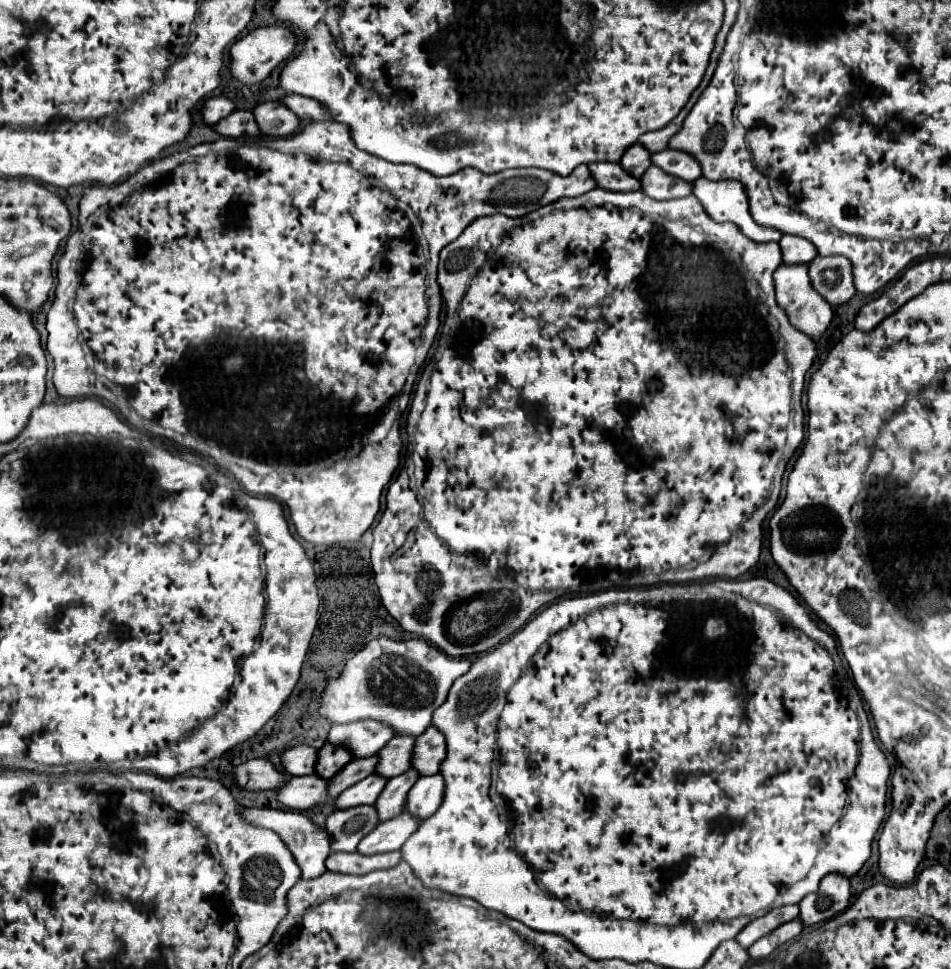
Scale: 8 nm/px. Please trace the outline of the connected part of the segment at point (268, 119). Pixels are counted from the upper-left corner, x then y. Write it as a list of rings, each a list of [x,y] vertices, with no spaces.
[[[280,101],[260,103],[252,113],[258,127],[270,137],[288,137],[294,135],[300,127],[300,119],[296,117],[296,113],[288,111],[288,107],[284,107],[284,103]]]

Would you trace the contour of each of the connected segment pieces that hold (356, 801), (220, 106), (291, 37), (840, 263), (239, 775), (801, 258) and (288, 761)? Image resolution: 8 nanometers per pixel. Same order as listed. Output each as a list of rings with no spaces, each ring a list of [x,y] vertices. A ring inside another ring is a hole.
[[[376,773],[368,775],[354,787],[348,787],[348,791],[344,791],[336,799],[336,807],[348,809],[348,807],[358,807],[358,805],[374,805],[376,799],[380,797],[380,791],[384,789],[384,783],[386,779],[382,775],[376,775]]]
[[[210,97],[202,107],[202,117],[208,125],[216,125],[220,119],[236,111],[236,105],[228,97]]]
[[[268,25],[268,27],[258,27],[254,31],[250,31],[246,37],[242,37],[240,41],[236,41],[230,49],[230,71],[232,75],[242,81],[242,83],[258,83],[264,81],[282,61],[286,61],[288,57],[294,55],[298,45],[298,37],[296,33],[292,33],[290,29],[282,27],[282,25]]]
[[[842,255],[832,257],[816,257],[810,263],[810,279],[812,287],[832,305],[846,303],[854,293],[852,281],[852,263]]]
[[[252,759],[242,763],[234,771],[236,783],[248,791],[276,791],[288,783],[290,775],[276,769],[276,765],[268,759]]]
[[[784,235],[780,239],[780,249],[782,249],[782,259],[788,265],[810,263],[816,257],[816,247],[812,243],[808,243],[804,237]]]
[[[296,745],[282,753],[284,769],[286,769],[286,773],[290,773],[294,777],[316,773],[316,759],[318,759],[318,749],[314,749],[310,745]]]

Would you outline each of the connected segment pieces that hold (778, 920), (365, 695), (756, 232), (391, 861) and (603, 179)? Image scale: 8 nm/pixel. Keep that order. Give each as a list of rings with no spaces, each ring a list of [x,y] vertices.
[[[798,905],[776,907],[776,909],[768,911],[766,915],[752,919],[752,921],[736,935],[736,939],[738,939],[738,943],[740,943],[744,949],[748,949],[756,939],[768,935],[768,933],[770,933],[772,929],[776,929],[778,925],[782,925],[782,923],[798,917],[798,911],[800,911]]]
[[[378,637],[366,643],[354,659],[350,659],[342,675],[328,683],[322,693],[320,715],[332,723],[352,723],[360,719],[376,719],[388,723],[398,735],[422,735],[432,723],[432,713],[440,707],[452,683],[468,673],[470,661],[454,659],[428,645],[424,639],[394,641]]]
[[[700,177],[694,181],[694,195],[700,199],[704,211],[716,223],[730,221],[738,225],[740,231],[756,243],[778,241],[782,237],[780,231],[772,227],[764,229],[758,223],[754,223],[750,209],[748,209],[746,187],[742,187],[742,183],[736,183],[732,179],[710,181],[710,179]]]
[[[358,851],[354,853],[332,853],[326,859],[326,869],[328,871],[338,871],[338,873],[352,873],[352,875],[364,875],[376,869],[390,869],[398,865],[402,859],[400,851],[392,853],[380,853],[380,855],[360,855]]]
[[[590,163],[588,167],[598,187],[608,191],[640,191],[640,179],[626,173],[620,163]]]

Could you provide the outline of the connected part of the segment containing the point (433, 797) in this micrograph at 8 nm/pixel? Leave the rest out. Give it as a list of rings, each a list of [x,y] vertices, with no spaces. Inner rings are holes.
[[[430,775],[430,777],[420,777],[412,791],[408,793],[408,805],[406,811],[412,815],[418,815],[420,819],[430,817],[442,803],[444,799],[444,779],[442,775]]]

